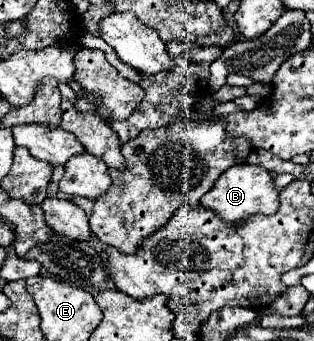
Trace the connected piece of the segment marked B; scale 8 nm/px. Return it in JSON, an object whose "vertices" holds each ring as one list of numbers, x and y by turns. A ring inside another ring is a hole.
{"vertices":[[238,164,228,168,214,184,214,188,202,196,200,204,212,212,216,212,216,216,220,216,220,220,224,220,226,224,232,226,240,226,246,218,254,216,254,214,274,214,280,206,278,202,278,188,274,184,274,178,268,170,260,168,260,166,250,166,250,164]]}

